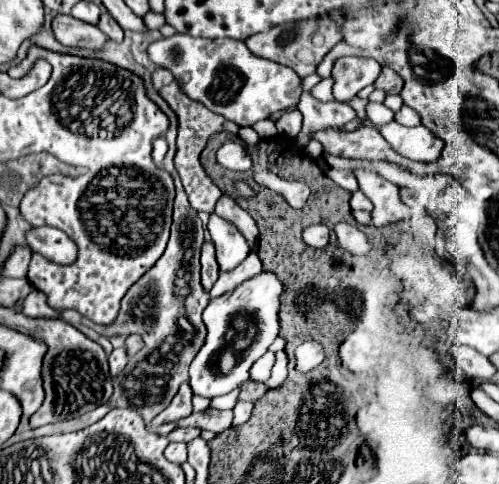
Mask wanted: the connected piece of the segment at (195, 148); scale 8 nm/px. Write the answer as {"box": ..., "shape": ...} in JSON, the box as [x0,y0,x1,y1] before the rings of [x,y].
{"box":[152,67,238,213],"shape":[[[158,67],[152,75],[152,81],[154,81],[154,87],[156,91],[164,97],[164,101],[172,107],[172,111],[178,115],[178,139],[176,139],[176,157],[174,157],[174,165],[176,165],[176,171],[182,179],[182,185],[186,189],[186,195],[190,199],[190,205],[196,209],[196,211],[208,211],[212,213],[214,207],[216,207],[216,199],[220,199],[222,191],[218,189],[218,185],[208,179],[206,171],[202,169],[200,165],[200,153],[204,151],[206,147],[206,141],[210,139],[210,135],[214,133],[220,133],[220,131],[230,131],[230,133],[238,133],[238,125],[212,113],[210,109],[206,109],[200,101],[194,101],[190,99],[176,83],[176,79],[172,79],[172,73],[170,71],[164,71],[162,67]]]}

